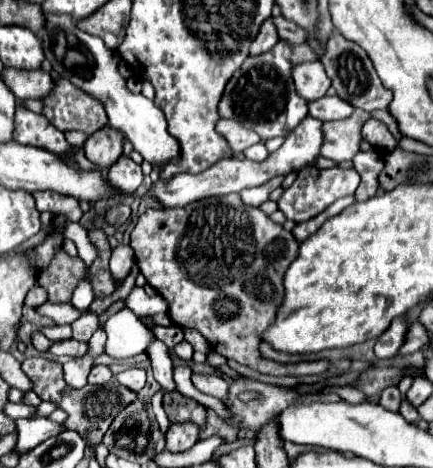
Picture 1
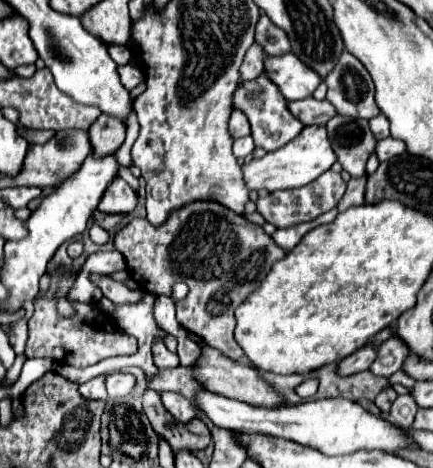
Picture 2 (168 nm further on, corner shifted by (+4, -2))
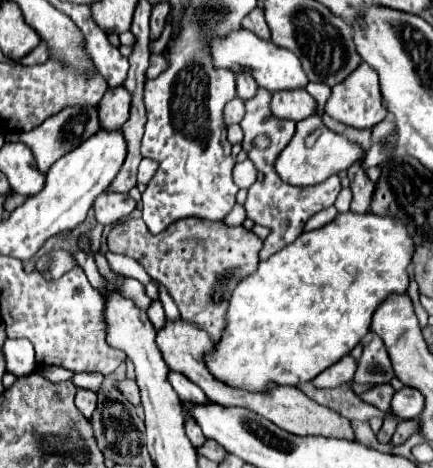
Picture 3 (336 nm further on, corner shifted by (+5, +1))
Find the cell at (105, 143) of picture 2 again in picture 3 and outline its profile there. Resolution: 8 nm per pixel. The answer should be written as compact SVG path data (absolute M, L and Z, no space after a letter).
M125 86L109 88L103 100L99 102L101 126L107 130L121 128L129 118L129 104L131 104L131 94L127 92Z

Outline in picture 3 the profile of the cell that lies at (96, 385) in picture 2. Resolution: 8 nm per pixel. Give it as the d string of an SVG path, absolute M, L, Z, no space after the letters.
M77 390L77 396L75 396L75 406L77 410L85 416L85 418L91 418L91 412L95 410L95 404L97 404L97 394L91 392L91 390Z

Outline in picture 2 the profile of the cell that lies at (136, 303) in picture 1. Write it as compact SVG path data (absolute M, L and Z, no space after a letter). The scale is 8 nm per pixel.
M164 295L156 297L156 301L154 301L154 319L170 335L178 335L180 331L184 331L184 327L180 327L180 323L176 321L176 307L174 307L172 297L164 297Z

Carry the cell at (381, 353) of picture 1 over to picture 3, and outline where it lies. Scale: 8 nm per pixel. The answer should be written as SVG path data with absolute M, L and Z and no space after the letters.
M345 356L345 358L341 358L341 362L337 362L337 366L329 366L329 370L325 370L325 374L319 374L313 380L313 386L315 388L343 386L343 384L351 382L355 368L357 368L357 360L353 360L351 356Z

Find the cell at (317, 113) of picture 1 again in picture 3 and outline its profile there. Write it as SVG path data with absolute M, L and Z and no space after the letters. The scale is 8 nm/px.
M303 88L275 92L271 96L269 106L277 118L287 118L287 120L295 120L295 122L315 114L315 100Z

